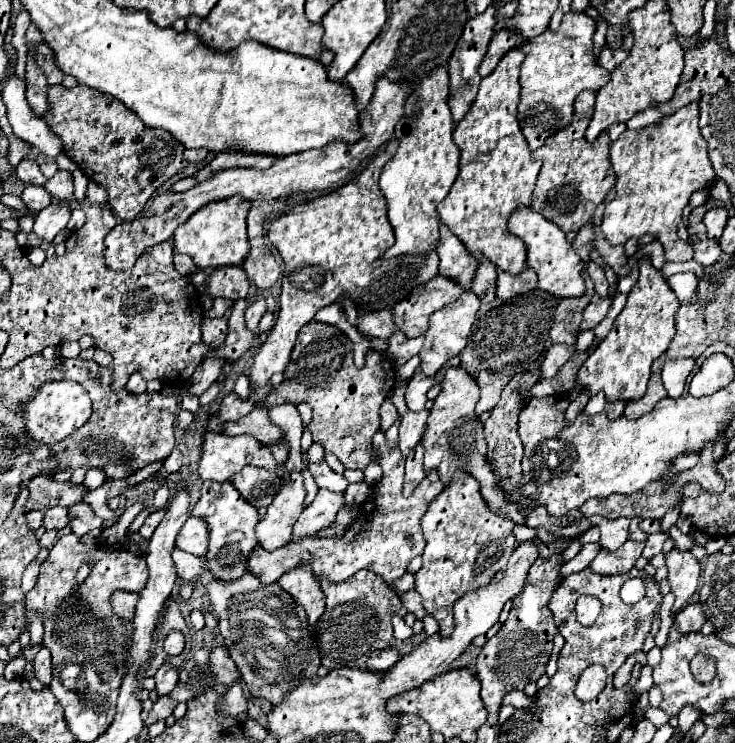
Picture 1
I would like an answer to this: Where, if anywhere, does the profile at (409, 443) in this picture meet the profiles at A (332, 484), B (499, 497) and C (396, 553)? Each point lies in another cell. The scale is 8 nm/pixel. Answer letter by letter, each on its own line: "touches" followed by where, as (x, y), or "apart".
A: apart
B: touches (425, 426)
C: touches (400, 451)

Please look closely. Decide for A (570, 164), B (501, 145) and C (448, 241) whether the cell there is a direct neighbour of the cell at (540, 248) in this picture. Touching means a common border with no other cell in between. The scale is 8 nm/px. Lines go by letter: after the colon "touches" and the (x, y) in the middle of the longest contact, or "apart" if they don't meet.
A: touches (547, 219)
B: touches (517, 235)
C: apart

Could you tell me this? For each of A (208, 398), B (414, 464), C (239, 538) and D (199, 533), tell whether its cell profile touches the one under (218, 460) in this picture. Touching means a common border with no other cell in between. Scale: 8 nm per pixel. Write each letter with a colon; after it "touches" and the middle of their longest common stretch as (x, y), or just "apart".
A: apart
B: apart
C: touches (215, 481)
D: apart

